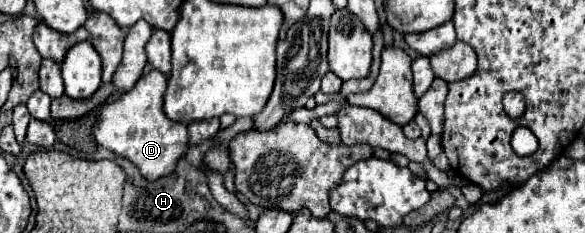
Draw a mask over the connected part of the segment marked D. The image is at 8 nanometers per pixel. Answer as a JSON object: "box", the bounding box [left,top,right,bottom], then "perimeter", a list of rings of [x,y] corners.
{"box":[94,69,188,179],"perimeter":[[[152,69],[142,75],[138,83],[124,93],[114,103],[108,103],[100,111],[100,123],[94,131],[98,145],[110,149],[112,153],[130,159],[146,179],[158,179],[174,171],[176,161],[184,155],[188,147],[186,125],[170,121],[162,111],[162,93],[166,91],[166,75]]]}

